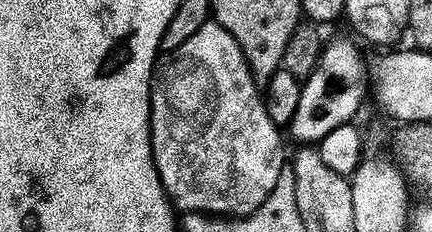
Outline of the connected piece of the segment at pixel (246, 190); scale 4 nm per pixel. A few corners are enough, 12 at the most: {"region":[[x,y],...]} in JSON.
{"region":[[226,28],[152,68],[152,159],[180,212],[247,216],[286,169]]}

